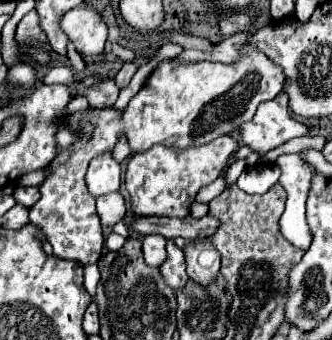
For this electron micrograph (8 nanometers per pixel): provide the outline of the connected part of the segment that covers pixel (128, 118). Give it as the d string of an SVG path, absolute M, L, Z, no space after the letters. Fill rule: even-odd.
M256 27L248 29L248 41L242 45L240 59L232 65L212 61L182 65L166 59L158 63L124 113L116 109L88 109L70 115L70 123L60 127L56 133L60 153L50 163L50 175L40 185L42 197L30 209L30 223L46 235L56 257L72 259L82 265L96 263L100 259L104 235L94 207L94 197L86 193L84 175L90 159L106 149L114 149L120 133L126 133L134 153L142 153L154 143L174 145L180 149L210 143L216 137L234 133L242 123L254 117L254 111L262 101L270 101L284 91L286 75L282 67L272 63L250 43L256 31Z

